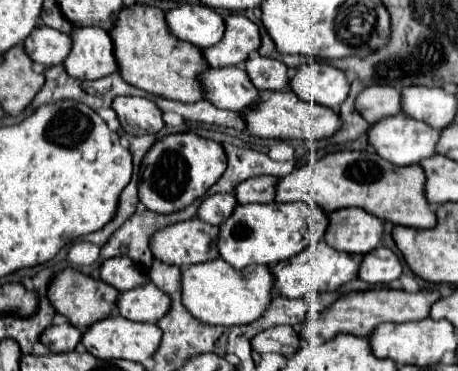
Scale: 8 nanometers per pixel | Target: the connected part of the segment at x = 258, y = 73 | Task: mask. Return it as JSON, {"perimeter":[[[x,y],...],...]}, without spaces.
{"perimeter":[[[252,55],[244,63],[244,69],[250,77],[250,81],[260,89],[260,91],[284,91],[290,87],[290,77],[286,73],[286,65],[282,61],[262,57],[262,55]]]}

